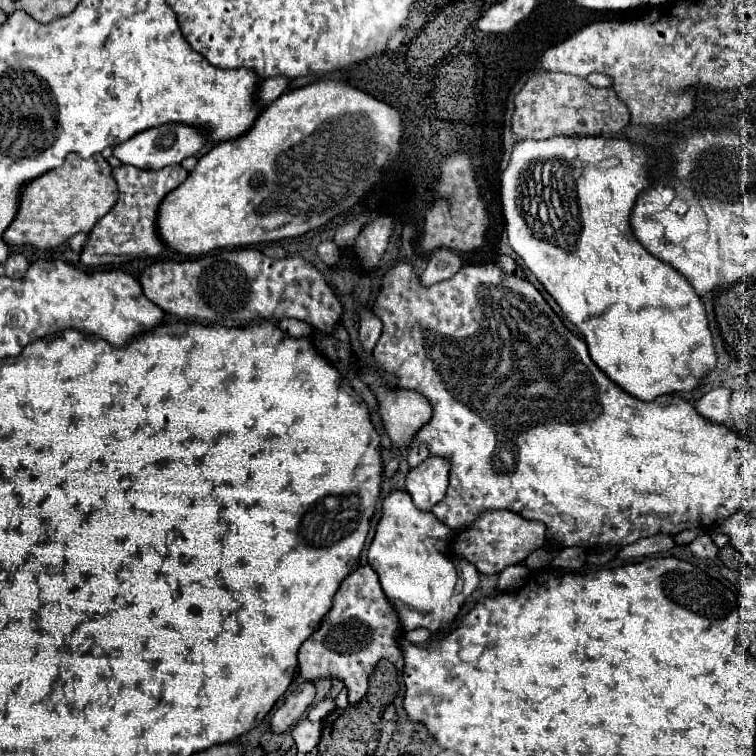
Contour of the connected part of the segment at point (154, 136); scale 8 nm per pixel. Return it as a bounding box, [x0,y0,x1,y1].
[112,124,206,170]

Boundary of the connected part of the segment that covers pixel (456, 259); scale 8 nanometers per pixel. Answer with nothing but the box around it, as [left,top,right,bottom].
[420,248,462,286]

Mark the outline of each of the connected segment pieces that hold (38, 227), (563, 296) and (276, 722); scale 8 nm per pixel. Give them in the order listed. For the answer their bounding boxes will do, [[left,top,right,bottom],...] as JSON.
[[4,154,118,250],[502,136,716,402],[270,682,316,734]]

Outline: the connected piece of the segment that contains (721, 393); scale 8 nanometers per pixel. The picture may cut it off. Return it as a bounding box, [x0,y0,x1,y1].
[696,388,732,424]

